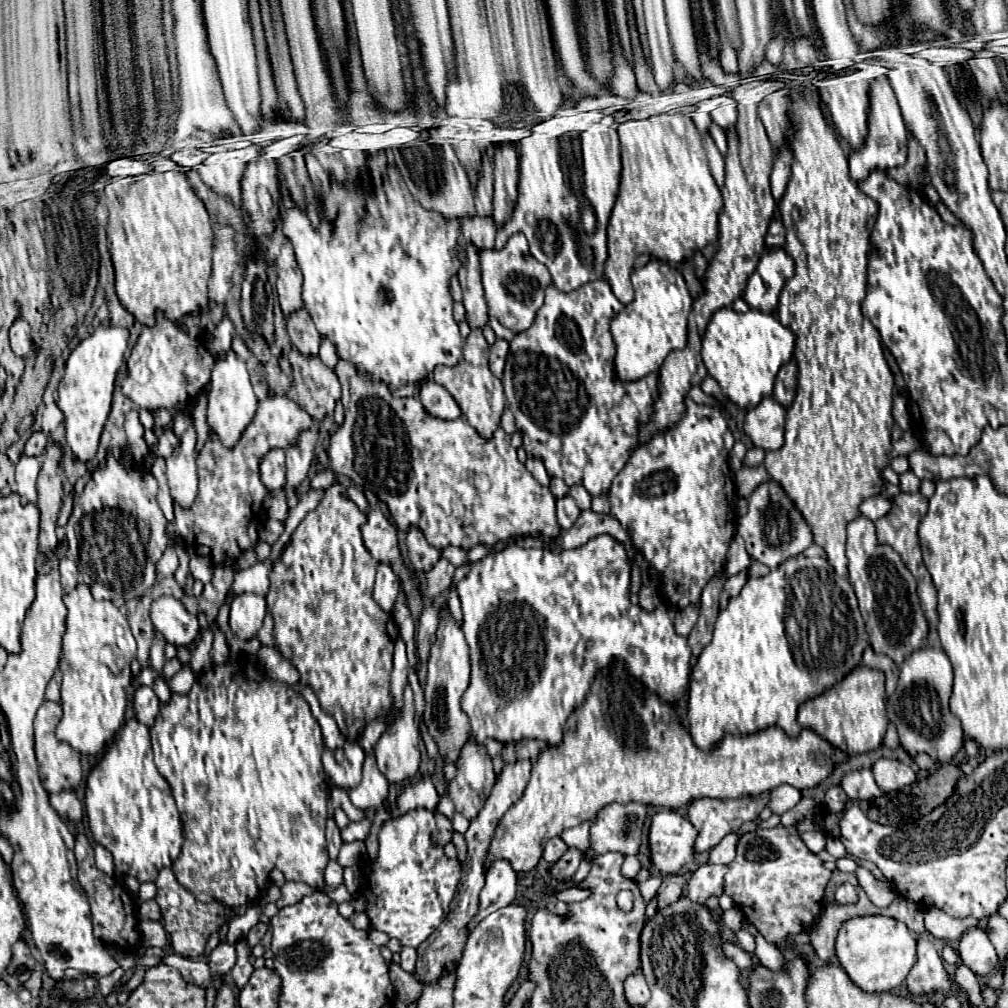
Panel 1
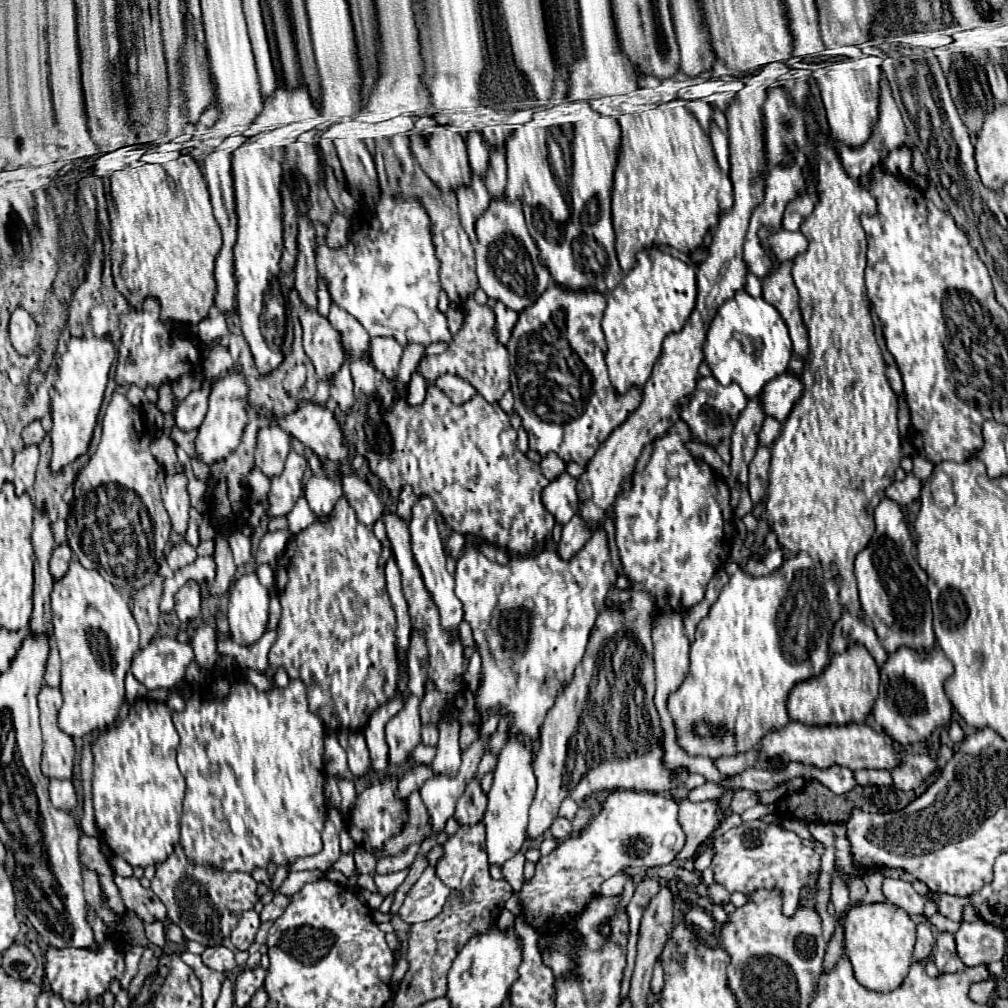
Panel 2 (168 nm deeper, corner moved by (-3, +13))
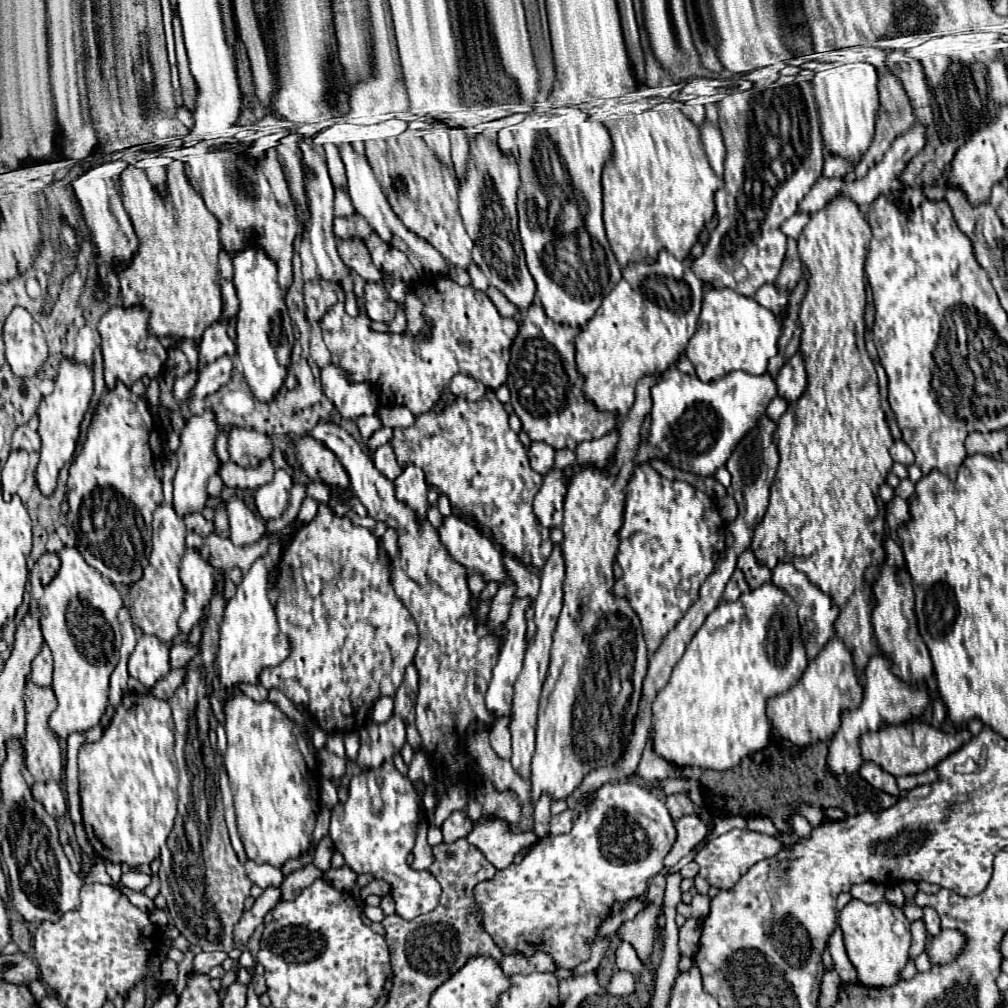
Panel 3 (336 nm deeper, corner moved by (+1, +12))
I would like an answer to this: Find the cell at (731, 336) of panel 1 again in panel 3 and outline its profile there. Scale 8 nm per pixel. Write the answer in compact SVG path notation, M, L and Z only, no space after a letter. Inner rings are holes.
M708 289L696 333L686 347L686 357L694 363L696 375L706 383L720 381L732 371L764 375L768 361L778 355L780 335L776 315L752 297L744 297L734 289Z

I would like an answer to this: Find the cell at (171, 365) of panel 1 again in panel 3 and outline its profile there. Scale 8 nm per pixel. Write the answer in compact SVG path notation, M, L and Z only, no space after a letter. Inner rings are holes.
M136 305L132 309L122 309L122 307L110 307L108 313L100 319L98 331L102 337L102 355L104 355L104 377L106 377L106 387L114 387L114 379L120 379L126 387L130 387L134 381L146 377L156 377L166 371L166 361L168 353L164 345L148 333L148 319L150 313L142 305Z

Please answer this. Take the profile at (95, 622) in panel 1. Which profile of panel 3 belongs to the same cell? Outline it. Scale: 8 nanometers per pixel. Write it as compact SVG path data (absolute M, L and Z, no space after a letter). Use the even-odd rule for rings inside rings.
M62 549L60 553L60 569L58 575L44 587L44 597L38 599L40 607L40 627L46 645L52 651L54 657L54 683L52 689L58 699L56 711L50 715L50 727L52 731L66 739L70 733L76 731L86 731L90 727L96 727L108 707L108 689L110 689L110 675L114 667L118 665L118 649L122 643L122 633L120 633L120 621L118 621L118 611L122 609L122 597L114 589L114 585L106 583L94 567L90 567L78 549Z

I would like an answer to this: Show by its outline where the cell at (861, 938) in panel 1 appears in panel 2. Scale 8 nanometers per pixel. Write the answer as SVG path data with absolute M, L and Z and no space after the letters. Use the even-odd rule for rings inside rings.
M890 902L852 906L844 922L846 954L854 966L854 974L862 986L876 992L890 992L902 984L912 964L912 948L916 942L916 922Z

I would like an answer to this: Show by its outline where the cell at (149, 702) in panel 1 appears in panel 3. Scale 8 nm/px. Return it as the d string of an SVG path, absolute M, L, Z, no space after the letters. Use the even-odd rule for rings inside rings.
M142 635L128 659L130 677L138 679L146 687L152 687L170 671L170 643L162 643L154 635Z

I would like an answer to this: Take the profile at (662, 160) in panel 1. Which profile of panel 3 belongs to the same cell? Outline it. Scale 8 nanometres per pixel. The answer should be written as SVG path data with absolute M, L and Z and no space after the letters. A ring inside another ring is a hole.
M664 101L640 115L606 123L614 141L614 153L602 172L603 221L620 267L626 267L630 261L652 263L660 249L666 249L678 261L684 261L704 225L716 213L714 193L722 187L722 181L714 175L708 163L698 127L674 103L676 101Z

